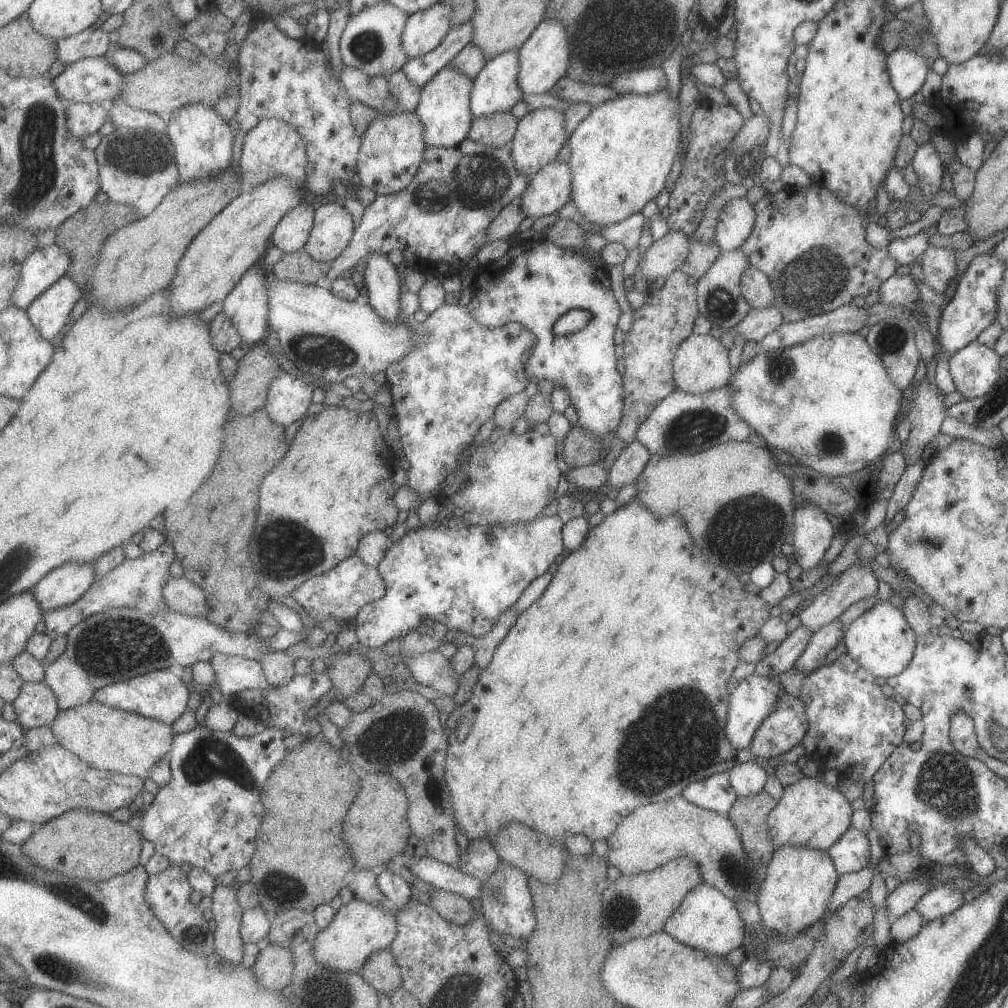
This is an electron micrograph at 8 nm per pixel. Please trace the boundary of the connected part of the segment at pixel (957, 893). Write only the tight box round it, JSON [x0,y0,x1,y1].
[915,882,964,922]

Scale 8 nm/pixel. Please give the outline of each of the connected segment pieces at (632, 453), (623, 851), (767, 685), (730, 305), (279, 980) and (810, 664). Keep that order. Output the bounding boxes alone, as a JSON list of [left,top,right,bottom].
[[607,440,651,488],[606,795,767,903],[726,673,786,750],[696,248,751,332],[255,943,298,990],[793,619,842,674]]

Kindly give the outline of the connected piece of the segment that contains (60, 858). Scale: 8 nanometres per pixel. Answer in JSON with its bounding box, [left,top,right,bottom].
[23,809,144,882]

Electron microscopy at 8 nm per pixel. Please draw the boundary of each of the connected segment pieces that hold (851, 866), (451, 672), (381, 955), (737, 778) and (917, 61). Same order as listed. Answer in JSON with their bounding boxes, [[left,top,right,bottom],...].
[[827,826,870,875],[406,652,465,697],[362,946,405,997],[728,761,768,796],[886,47,931,101]]

